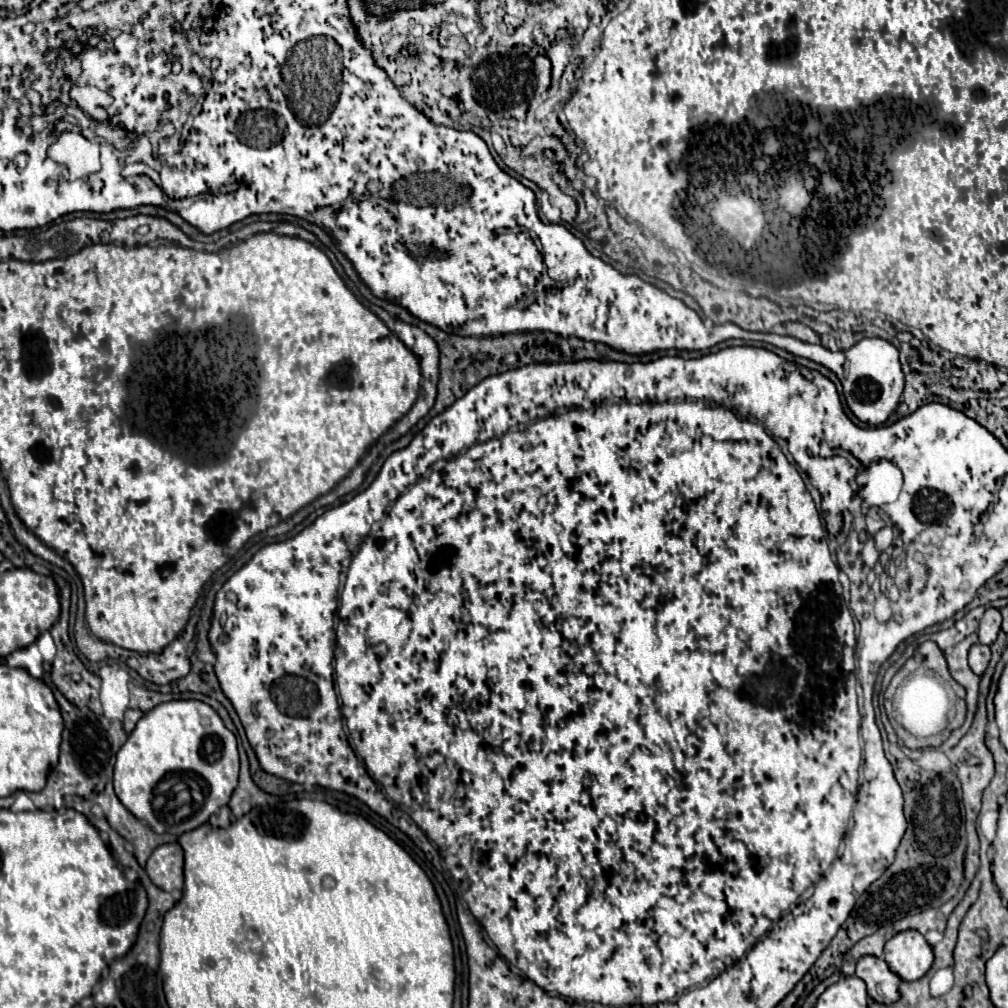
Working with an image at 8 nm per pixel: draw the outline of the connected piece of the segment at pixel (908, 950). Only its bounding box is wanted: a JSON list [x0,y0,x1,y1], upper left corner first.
[884,930,934,980]

